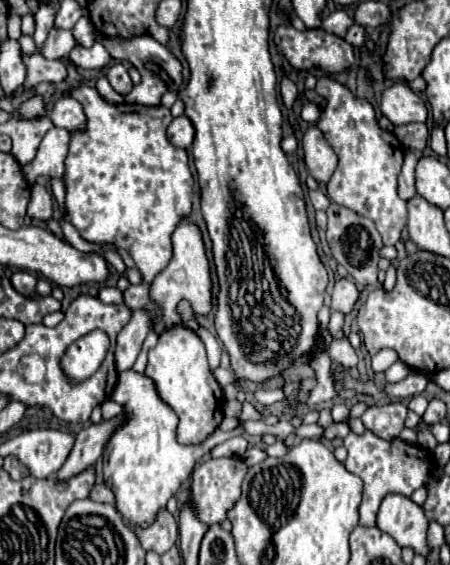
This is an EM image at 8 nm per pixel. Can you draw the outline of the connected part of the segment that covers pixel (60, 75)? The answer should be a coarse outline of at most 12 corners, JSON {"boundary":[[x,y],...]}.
{"boundary":[[40,53],[24,55],[26,89],[42,81],[60,83],[68,77],[62,61]]}

